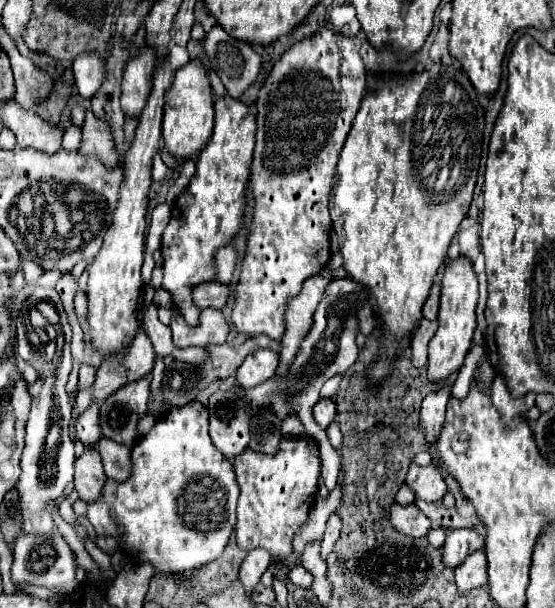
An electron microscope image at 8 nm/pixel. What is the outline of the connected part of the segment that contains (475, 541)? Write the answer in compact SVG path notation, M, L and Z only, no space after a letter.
M459 528L459 530L451 530L447 534L445 540L445 548L443 548L443 562L447 562L447 566L459 566L459 562L463 562L463 558L467 558L467 554L475 552L477 548L485 546L485 536L477 534L471 528Z

